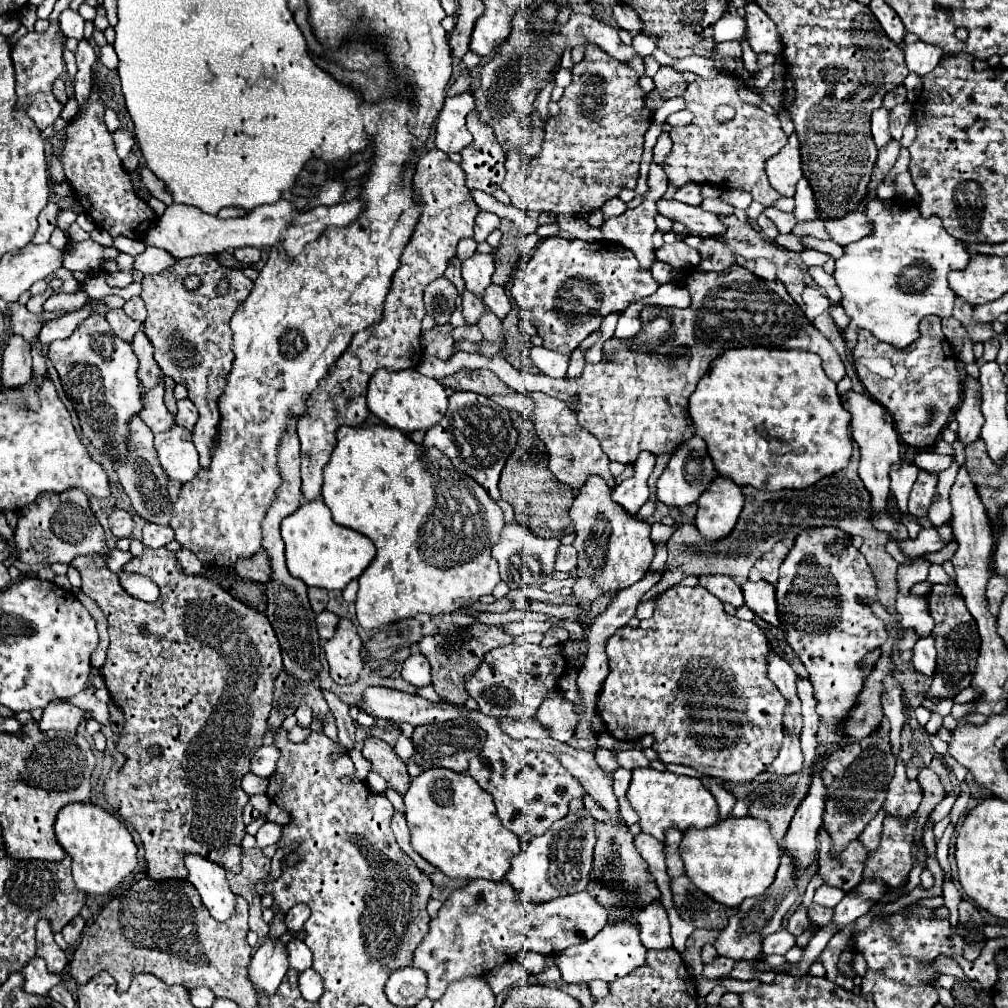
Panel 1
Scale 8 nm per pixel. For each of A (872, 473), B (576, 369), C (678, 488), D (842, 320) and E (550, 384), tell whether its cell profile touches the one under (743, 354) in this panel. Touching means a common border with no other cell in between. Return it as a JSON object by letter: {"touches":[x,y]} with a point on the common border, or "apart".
{"A":{"touches":[849,422]},"B":"apart","C":{"touches":[708,451]},"D":"apart","E":{"touches":[758,346]}}

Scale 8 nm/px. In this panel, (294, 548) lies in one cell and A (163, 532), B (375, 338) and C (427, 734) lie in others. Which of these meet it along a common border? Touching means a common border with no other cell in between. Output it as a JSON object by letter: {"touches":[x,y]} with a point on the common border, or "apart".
{"A":"apart","B":{"touches":[311,500]},"C":"apart"}

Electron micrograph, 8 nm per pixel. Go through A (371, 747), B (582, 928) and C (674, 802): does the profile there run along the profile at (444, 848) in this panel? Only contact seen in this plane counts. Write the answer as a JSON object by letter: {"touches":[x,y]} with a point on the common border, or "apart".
{"A":{"touches":[408,787]},"B":{"touches":[487,879]},"C":"apart"}

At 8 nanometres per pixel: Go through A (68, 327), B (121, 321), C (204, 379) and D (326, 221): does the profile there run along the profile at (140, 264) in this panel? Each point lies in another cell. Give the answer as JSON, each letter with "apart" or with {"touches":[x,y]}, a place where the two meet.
{"A":"apart","B":"apart","C":{"touches":[163,270]},"D":{"touches":[164,250]}}

